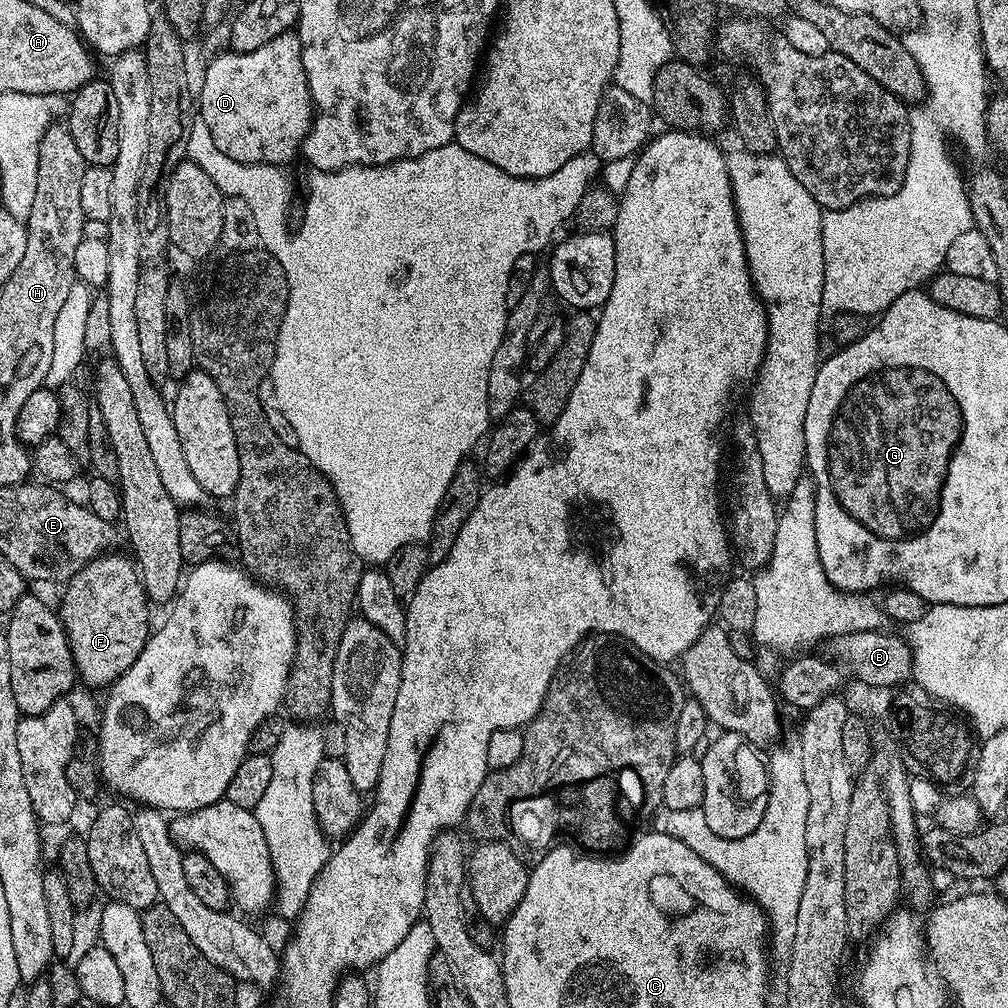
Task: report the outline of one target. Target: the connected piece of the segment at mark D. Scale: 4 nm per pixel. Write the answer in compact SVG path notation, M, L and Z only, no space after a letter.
M295 31L283 32L278 38L266 42L266 46L258 46L258 50L249 52L238 52L227 50L221 56L216 56L208 64L208 69L204 72L204 81L198 84L198 116L205 120L207 126L210 126L210 132L214 134L217 143L221 144L223 153L234 158L243 164L278 164L288 166L292 160L292 155L301 151L306 134L312 128L312 117L314 115L314 105L308 79L304 73L304 67L300 61L300 37Z

